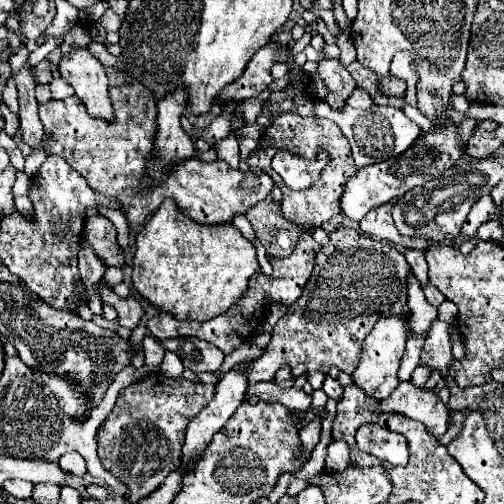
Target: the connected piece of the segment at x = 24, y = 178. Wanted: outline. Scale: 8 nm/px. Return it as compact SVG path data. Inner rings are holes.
M17 171L16 182L12 188L12 193L15 197L28 196L30 184L29 177L24 172Z

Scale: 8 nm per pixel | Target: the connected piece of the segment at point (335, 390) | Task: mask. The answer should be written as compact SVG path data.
M326 376L326 382L324 382L322 390L328 394L328 398L334 398L336 402L340 402L340 398L342 398L342 386L340 386L338 380L332 380L330 376Z

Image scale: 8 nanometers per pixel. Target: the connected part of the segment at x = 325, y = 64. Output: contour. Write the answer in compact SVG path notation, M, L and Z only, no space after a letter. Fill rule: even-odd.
M320 58L318 74L322 76L322 80L324 80L326 88L328 88L328 94L326 94L324 102L332 110L342 110L346 106L348 98L352 96L354 88L356 88L354 78L340 64L340 60L326 60L326 58Z

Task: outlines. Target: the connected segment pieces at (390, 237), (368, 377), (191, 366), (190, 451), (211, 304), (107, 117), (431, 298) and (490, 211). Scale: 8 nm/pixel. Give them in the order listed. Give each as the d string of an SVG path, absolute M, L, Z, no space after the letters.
M394 202L390 204L384 204L384 206L378 206L374 208L372 212L368 212L362 220L360 220L360 232L370 236L370 238L378 238L378 240L386 240L394 246L402 246L402 248L414 248L414 250L428 250L430 246L430 240L426 238L420 238L420 236L412 236L412 238L406 238L402 236L394 222L392 222L392 206Z
M394 316L394 318L378 320L374 330L362 342L362 354L360 354L360 362L358 362L356 370L352 372L352 382L358 388L362 388L370 398L386 400L386 396L390 396L390 392L398 386L396 372L400 366L400 358L404 354L406 340L408 340L408 334L406 334L402 318Z
M178 336L174 340L164 342L164 348L178 354L184 368L200 374L200 372L216 372L222 366L224 354L212 344L206 344L204 340L190 338L190 336Z
M242 362L242 370L234 368L222 376L216 384L216 394L212 402L188 424L186 442L182 448L182 460L190 462L190 456L202 456L212 436L222 430L222 426L230 420L236 408L244 402L244 394L248 388L246 368L250 362Z
M164 200L162 206L146 222L144 230L136 236L136 254L132 258L132 284L140 296L144 296L152 306L162 312L174 314L176 320L198 320L206 322L222 312L226 312L244 292L248 280L258 270L256 248L240 234L234 224L222 226L202 226L194 224L188 216L182 216L174 208L172 200Z
M72 50L70 58L62 58L58 72L74 88L90 116L108 124L114 122L116 116L108 94L108 76L104 66L88 50Z
M426 284L426 286L422 286L422 290L424 290L424 296L426 296L426 300L432 304L432 306L440 306L442 302L444 302L444 294L434 286L434 284Z
M484 196L482 200L478 200L478 202L472 206L468 218L464 220L462 234L474 236L476 230L478 230L478 226L484 224L486 220L490 220L490 218L494 216L494 212L496 212L496 206L494 206L494 202L490 200L490 196Z

